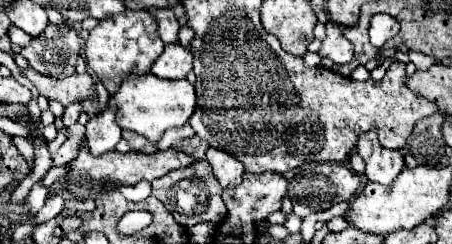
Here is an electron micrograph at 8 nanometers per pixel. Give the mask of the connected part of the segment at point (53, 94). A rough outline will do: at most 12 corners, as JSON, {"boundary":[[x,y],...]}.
{"boundary":[[32,67],[24,77],[48,101],[64,107],[94,95],[94,79],[70,75],[54,79]]}

